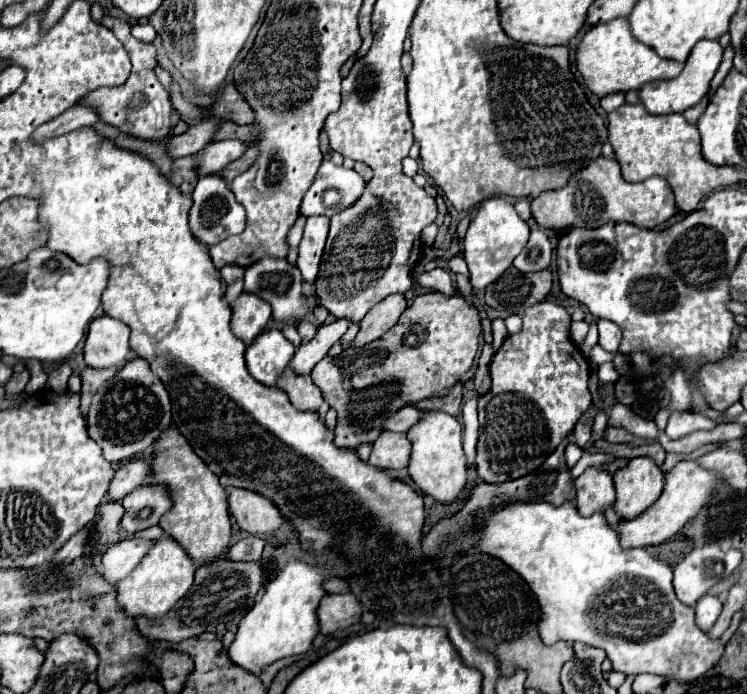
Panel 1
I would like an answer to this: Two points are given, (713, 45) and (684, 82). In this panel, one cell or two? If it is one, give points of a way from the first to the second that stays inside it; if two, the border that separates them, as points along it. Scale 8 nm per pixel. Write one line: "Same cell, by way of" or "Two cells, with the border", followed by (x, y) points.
Same cell, by way of (701, 55)

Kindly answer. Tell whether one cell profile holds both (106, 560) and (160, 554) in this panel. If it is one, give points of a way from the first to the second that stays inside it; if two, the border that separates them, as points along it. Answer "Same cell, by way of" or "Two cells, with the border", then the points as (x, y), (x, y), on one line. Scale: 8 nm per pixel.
Two cells, with the border (116, 586), (123, 579), (126, 579), (129, 573), (133, 572), (133, 569), (136, 569), (141, 559), (149, 552), (149, 549), (152, 549), (155, 541)

